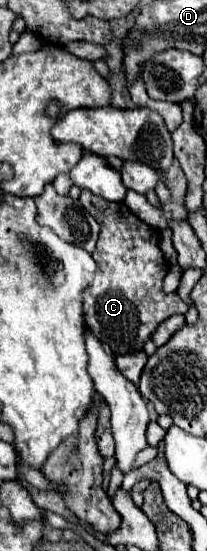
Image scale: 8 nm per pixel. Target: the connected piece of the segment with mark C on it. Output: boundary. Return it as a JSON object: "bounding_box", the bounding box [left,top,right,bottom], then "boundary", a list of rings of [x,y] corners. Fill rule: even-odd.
{"bounding_box":[80,190,188,354],"boundary":[[[88,190],[80,192],[82,206],[94,214],[100,224],[100,236],[92,258],[98,270],[92,274],[84,296],[84,320],[88,328],[106,342],[114,354],[142,350],[160,322],[172,314],[186,314],[188,306],[176,294],[162,290],[162,280],[168,274],[168,262],[158,248],[158,230],[130,214],[124,202],[106,202]]]}

